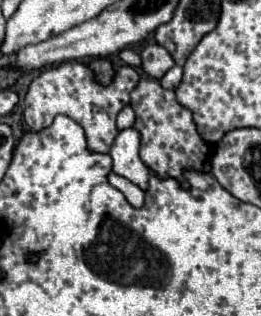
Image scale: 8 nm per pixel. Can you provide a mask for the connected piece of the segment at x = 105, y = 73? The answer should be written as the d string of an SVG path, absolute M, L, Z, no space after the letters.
M101 58L101 60L93 60L89 66L95 70L95 74L97 74L97 80L99 80L99 82L103 82L103 84L111 82L113 66L111 66L111 62L109 62L109 60L103 60L103 58Z

